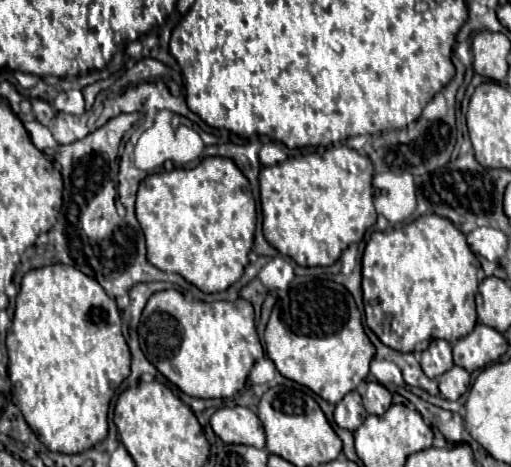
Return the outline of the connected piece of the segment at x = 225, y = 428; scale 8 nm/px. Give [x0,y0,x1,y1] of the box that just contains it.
[211,406,265,448]

